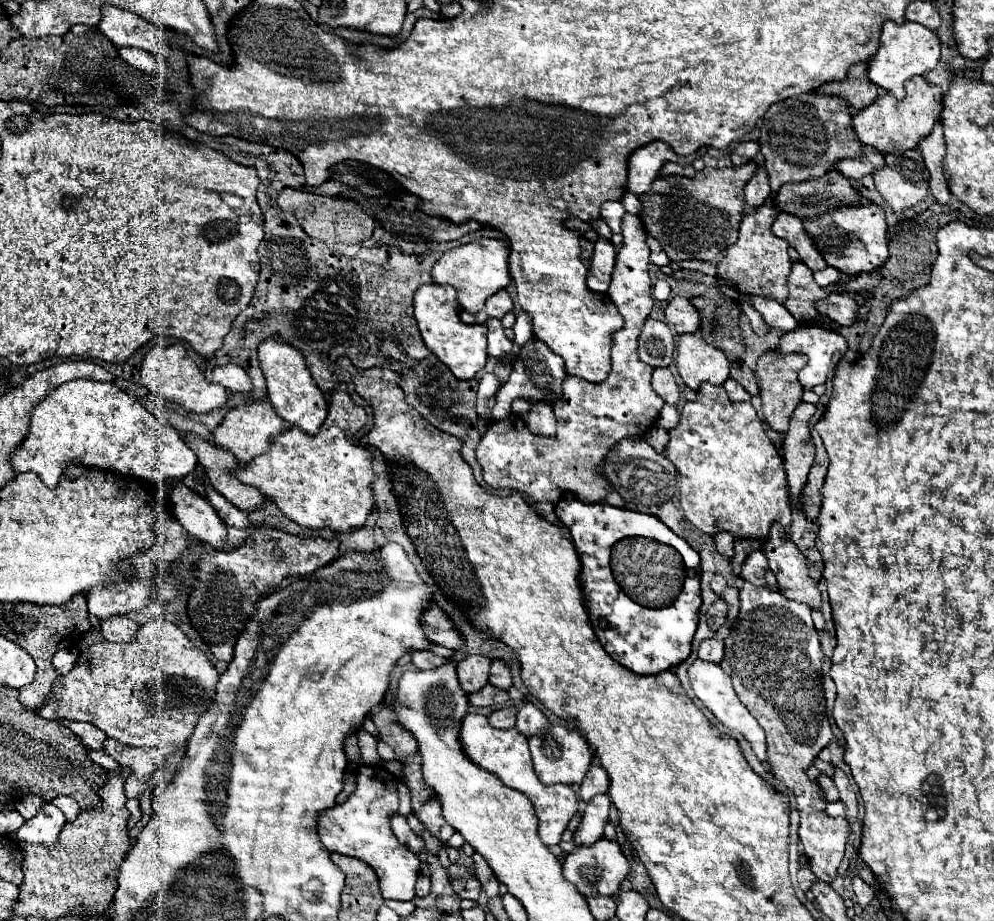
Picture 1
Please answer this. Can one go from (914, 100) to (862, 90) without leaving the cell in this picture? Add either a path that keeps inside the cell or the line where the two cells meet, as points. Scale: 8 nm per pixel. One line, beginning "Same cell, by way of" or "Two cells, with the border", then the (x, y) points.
Two cells, with the border (854, 112), (871, 105), (881, 94), (881, 91)

